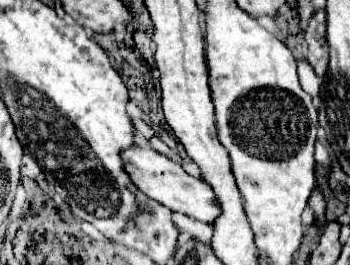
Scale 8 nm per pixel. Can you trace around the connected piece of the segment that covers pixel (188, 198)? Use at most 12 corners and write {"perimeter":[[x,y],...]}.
{"perimeter":[[137,146],[121,150],[125,172],[169,210],[213,224],[219,204],[201,178]]}

